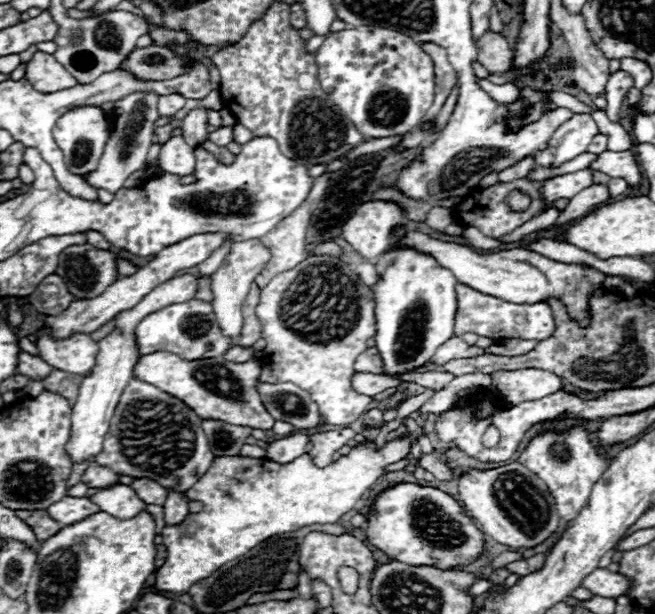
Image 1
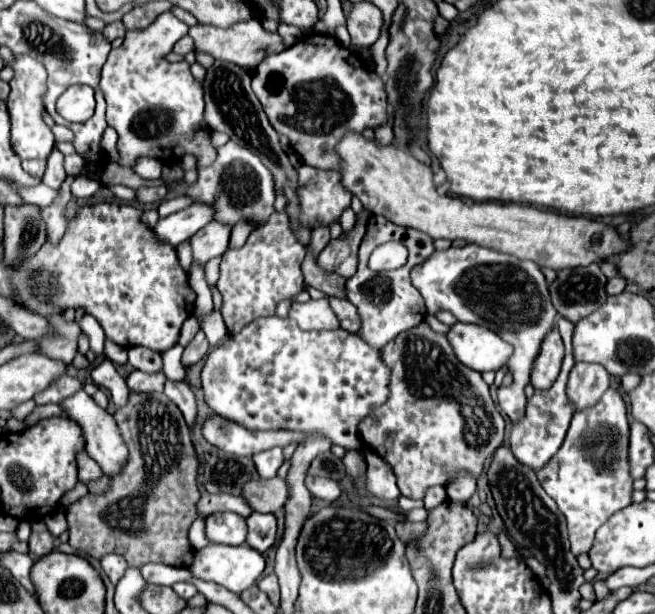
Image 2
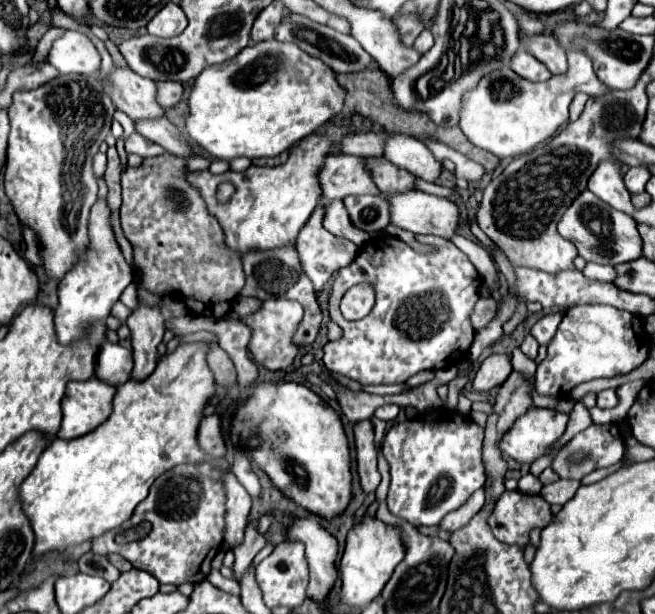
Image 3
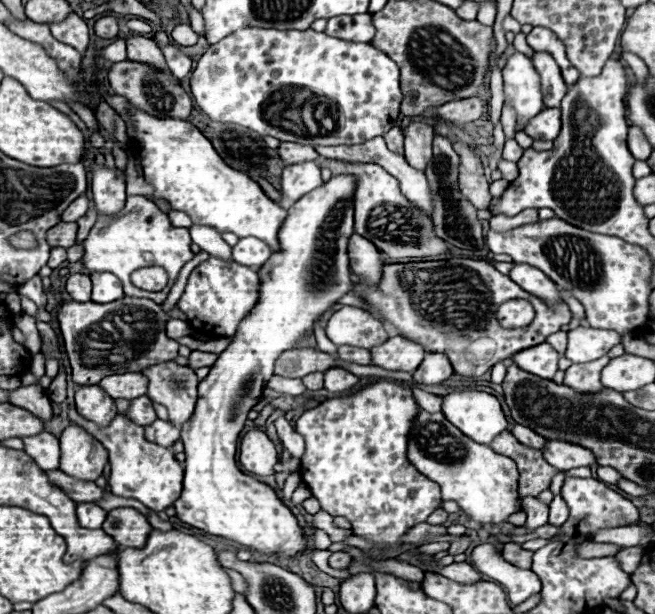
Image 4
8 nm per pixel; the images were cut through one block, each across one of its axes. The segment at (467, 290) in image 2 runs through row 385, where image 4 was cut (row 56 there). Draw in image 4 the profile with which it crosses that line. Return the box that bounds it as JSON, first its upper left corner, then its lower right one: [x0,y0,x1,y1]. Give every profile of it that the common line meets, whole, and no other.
[502,52,546,132]

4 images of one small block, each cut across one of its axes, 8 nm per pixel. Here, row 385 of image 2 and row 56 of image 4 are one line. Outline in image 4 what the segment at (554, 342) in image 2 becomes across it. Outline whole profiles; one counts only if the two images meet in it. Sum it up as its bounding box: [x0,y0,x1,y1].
[532,52,566,108]

